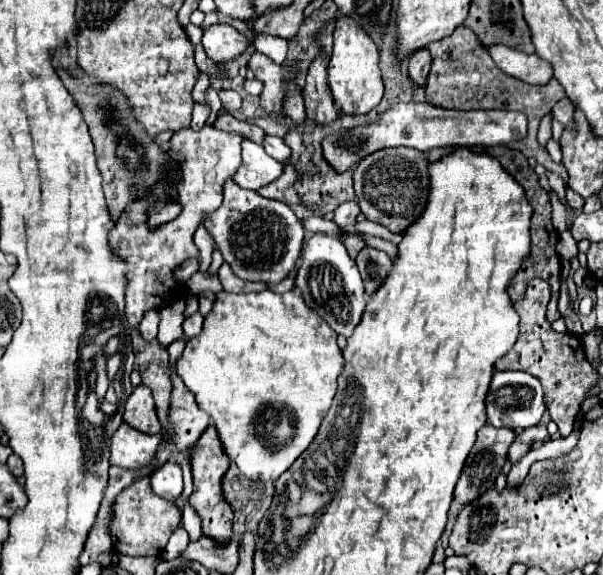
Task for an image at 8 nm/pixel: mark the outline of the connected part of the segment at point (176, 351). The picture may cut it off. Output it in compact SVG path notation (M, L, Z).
M175 340L175 342L169 344L169 348L167 348L167 350L169 350L169 360L171 360L171 366L173 366L173 374L171 374L171 380L173 380L173 394L171 394L171 412L169 412L171 428L163 432L163 442L161 442L161 446L159 446L159 450L157 450L153 462L151 462L149 466L141 468L141 470L133 470L133 472L131 472L133 480L137 480L137 478L141 478L141 476L149 476L157 466L165 464L173 454L185 452L189 446L193 446L193 444L197 442L199 434L203 434L203 430L209 426L207 414L203 414L203 412L199 410L199 406L197 406L193 394L187 390L187 386L183 386L183 382L179 382L179 378L177 378L177 374L175 374L175 358L179 358L179 354L183 352L183 346L185 346L185 340Z

